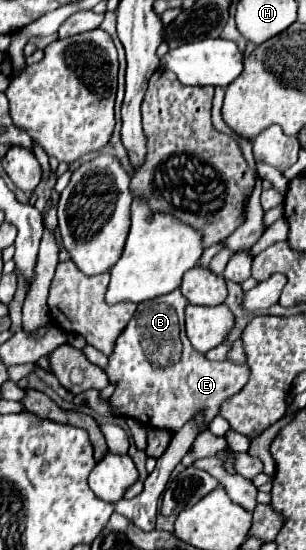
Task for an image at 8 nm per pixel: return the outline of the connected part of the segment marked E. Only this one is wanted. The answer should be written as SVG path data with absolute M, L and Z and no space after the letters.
M135 318L121 332L115 342L115 348L109 356L107 366L103 368L109 382L115 386L113 396L109 398L111 414L121 418L133 418L149 428L167 430L169 434L179 432L189 420L203 412L203 430L209 428L211 420L219 414L221 404L241 392L241 388L249 380L249 366L235 362L211 361L205 354L197 352L191 345L185 332L185 322L180 338L183 344L183 356L177 364L167 368L153 368L139 344Z

